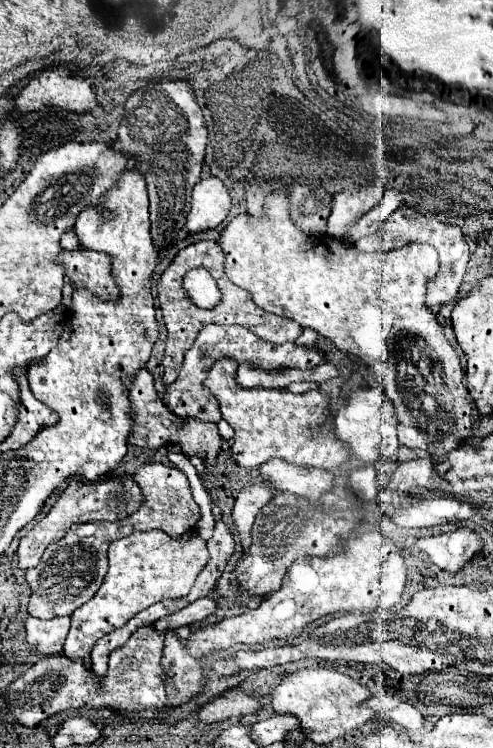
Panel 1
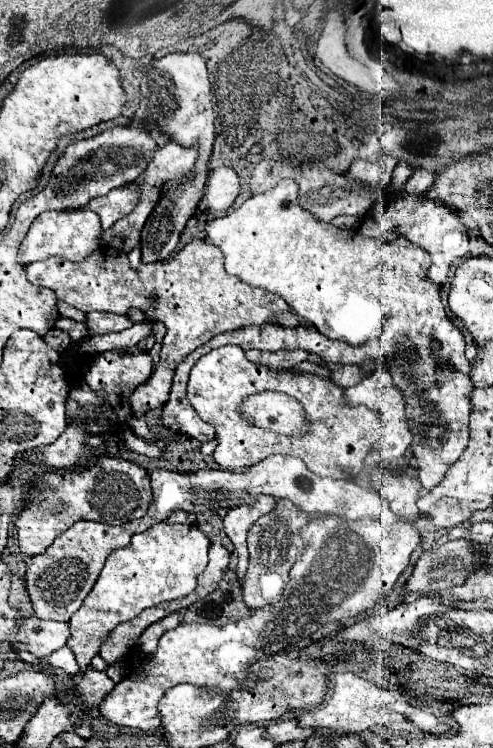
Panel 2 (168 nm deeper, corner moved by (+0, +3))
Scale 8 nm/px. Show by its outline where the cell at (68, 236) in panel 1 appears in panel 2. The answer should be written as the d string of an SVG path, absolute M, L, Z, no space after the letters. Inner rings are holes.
M72 210L72 212L44 212L34 220L30 226L30 232L26 234L20 252L18 262L30 264L34 260L42 260L48 256L62 256L66 260L84 260L88 254L92 254L100 246L100 220L90 210Z

